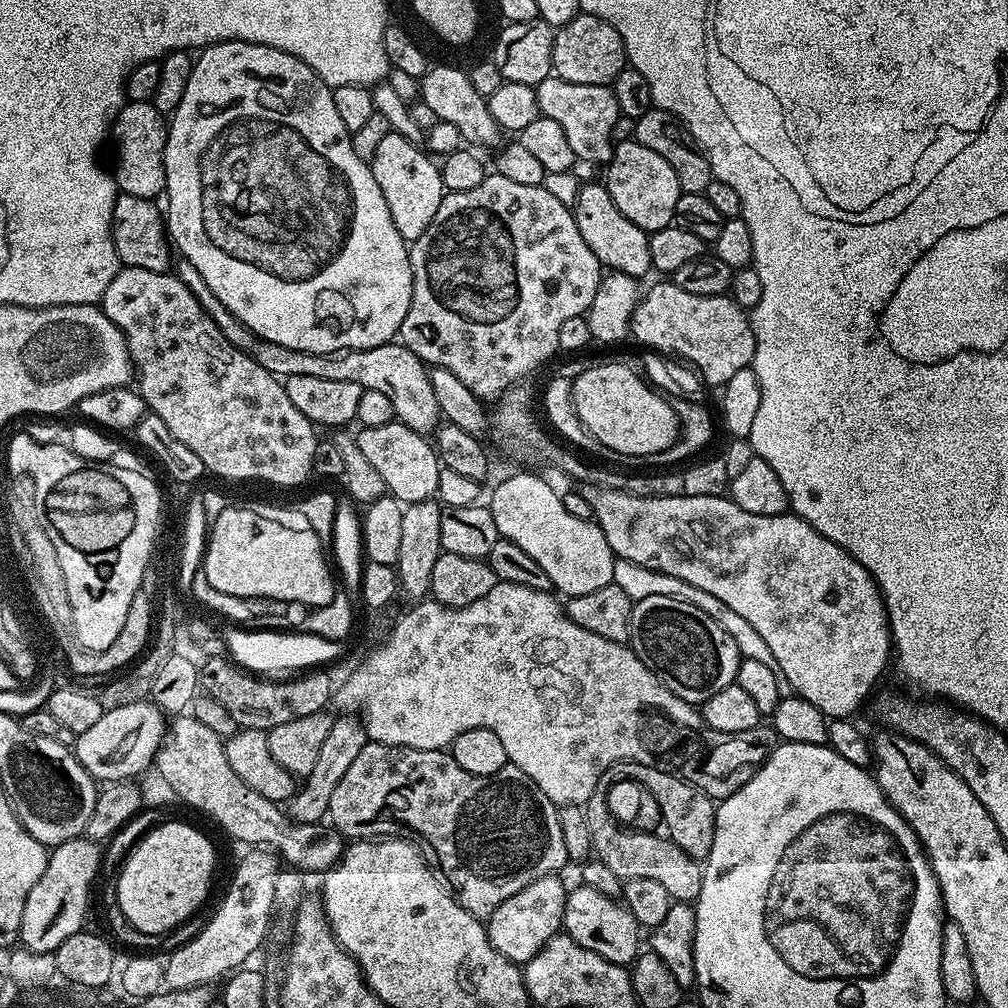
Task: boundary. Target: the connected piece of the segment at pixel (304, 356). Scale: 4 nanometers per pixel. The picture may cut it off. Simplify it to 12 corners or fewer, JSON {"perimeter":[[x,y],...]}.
{"perimeter":[[202,274],[175,275],[231,345],[263,369],[381,391],[410,430],[435,433],[442,400],[405,344],[314,355],[258,338]]}

